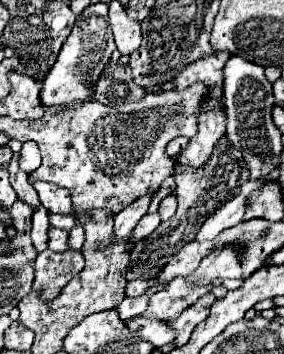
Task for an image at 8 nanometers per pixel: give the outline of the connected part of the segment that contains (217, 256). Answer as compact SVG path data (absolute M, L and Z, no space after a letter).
M216 247L214 251L210 251L208 257L202 259L200 269L188 277L176 277L164 291L158 291L156 295L152 295L148 309L144 311L144 317L152 317L152 319L160 319L160 321L172 321L178 319L180 313L190 307L196 299L200 299L204 293L208 293L212 289L212 285L220 285L224 279L240 279L242 277L242 267L238 263L238 251L232 247Z

